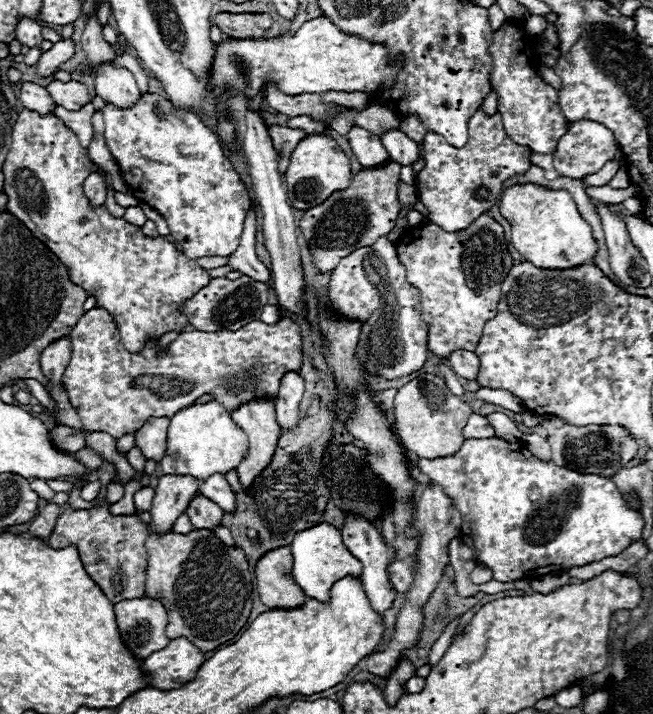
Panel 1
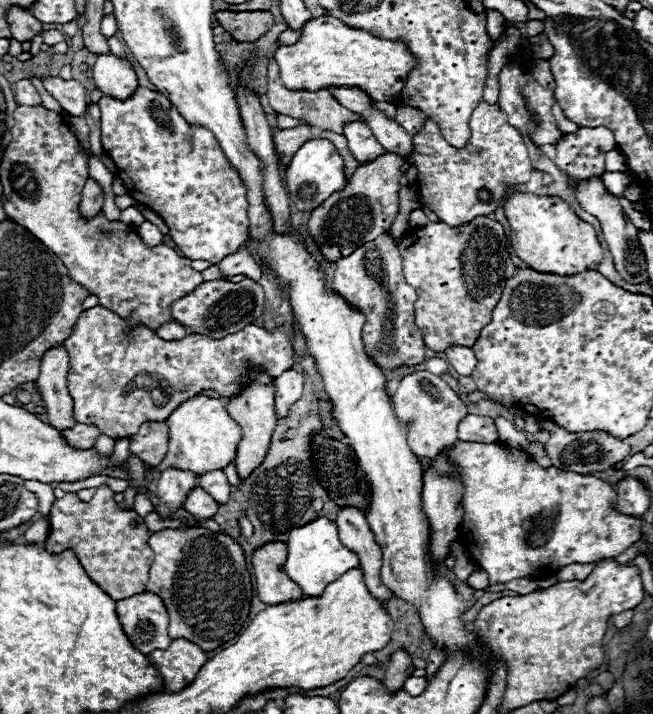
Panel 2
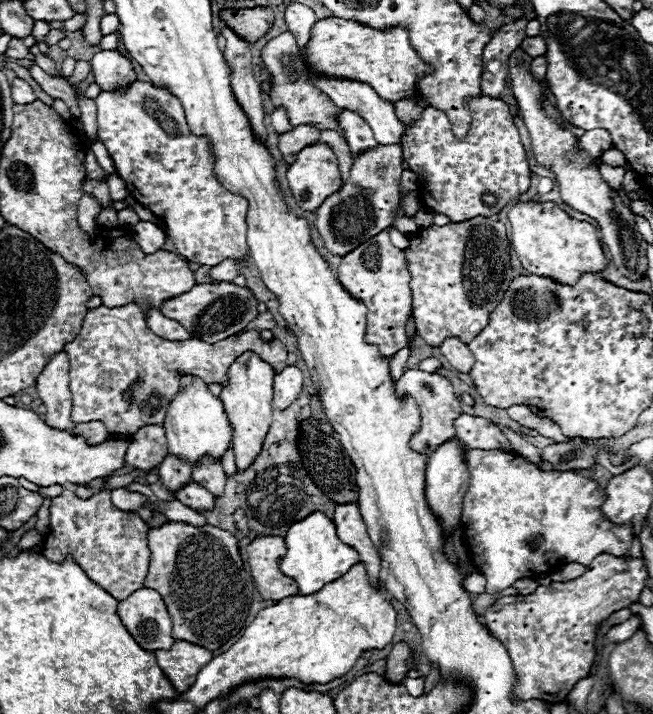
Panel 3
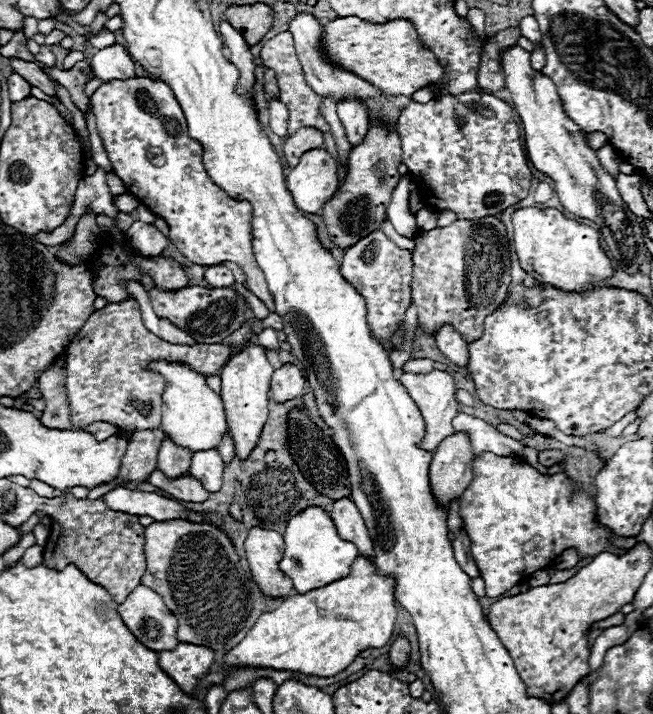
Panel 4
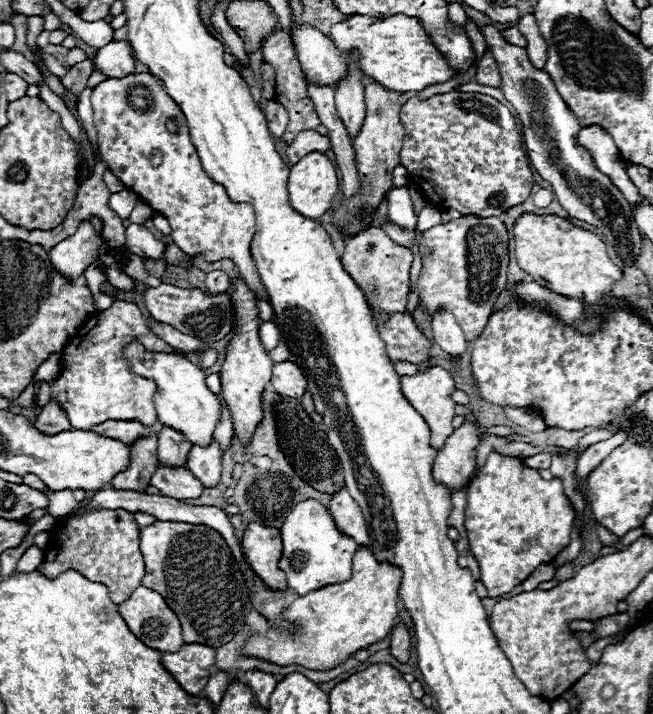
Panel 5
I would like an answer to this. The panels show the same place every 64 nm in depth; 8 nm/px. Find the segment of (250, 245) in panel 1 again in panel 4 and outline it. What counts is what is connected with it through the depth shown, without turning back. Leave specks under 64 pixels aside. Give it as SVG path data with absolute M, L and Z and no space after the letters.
M212 266L206 270L206 282L210 288L224 288L224 286L232 286L234 278L226 266Z

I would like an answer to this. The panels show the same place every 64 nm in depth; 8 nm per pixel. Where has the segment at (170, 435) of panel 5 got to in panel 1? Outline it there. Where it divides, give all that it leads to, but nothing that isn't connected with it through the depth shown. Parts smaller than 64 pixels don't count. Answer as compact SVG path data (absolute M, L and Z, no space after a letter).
M166 474L158 480L156 494L152 500L152 526L148 526L154 534L162 534L172 530L174 520L186 510L194 494L198 492L200 480L194 476Z

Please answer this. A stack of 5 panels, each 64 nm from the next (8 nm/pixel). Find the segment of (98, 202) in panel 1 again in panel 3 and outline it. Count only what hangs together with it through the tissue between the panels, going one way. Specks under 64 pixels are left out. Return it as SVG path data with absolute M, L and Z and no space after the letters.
M82 196L80 204L78 204L78 226L84 234L94 234L96 230L96 216L100 214L100 206L94 198L90 196Z

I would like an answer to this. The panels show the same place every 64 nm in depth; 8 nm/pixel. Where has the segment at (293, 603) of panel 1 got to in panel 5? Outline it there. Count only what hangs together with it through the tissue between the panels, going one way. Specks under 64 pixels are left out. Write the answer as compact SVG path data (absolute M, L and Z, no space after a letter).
M250 522L242 536L242 552L250 568L258 572L268 588L286 590L286 574L278 568L282 556L282 538L278 528Z

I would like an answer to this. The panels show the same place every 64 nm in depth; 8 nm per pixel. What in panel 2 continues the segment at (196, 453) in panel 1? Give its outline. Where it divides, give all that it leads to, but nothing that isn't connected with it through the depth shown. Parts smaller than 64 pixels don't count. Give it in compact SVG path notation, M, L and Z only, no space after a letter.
M204 392L188 398L166 420L168 424L168 452L160 470L168 466L176 466L182 470L192 470L194 474L202 474L208 470L224 468L230 460L236 458L236 448L240 442L240 426L228 416L224 402L204 396Z

